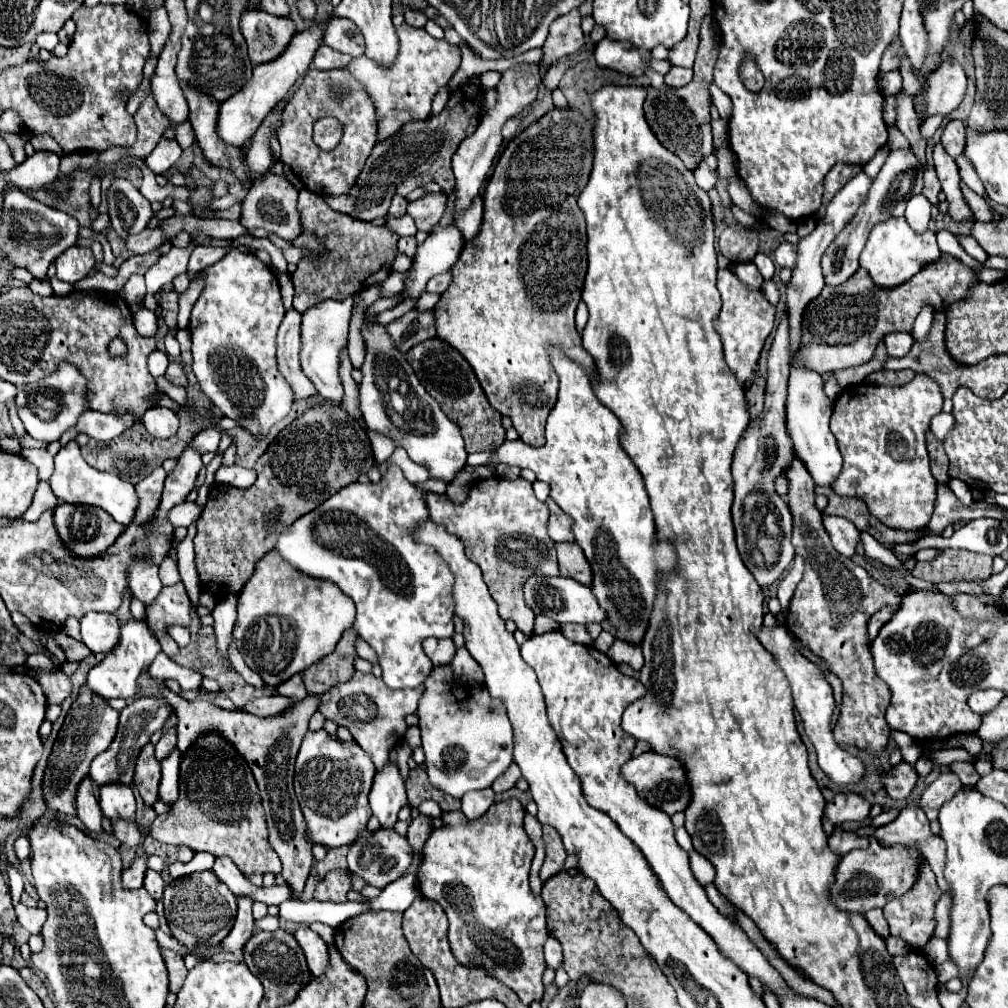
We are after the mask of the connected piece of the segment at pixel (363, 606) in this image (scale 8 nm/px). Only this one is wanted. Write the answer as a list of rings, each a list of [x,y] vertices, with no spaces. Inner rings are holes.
[[[388,463],[388,469],[378,483],[356,481],[354,485],[342,487],[318,509],[286,527],[276,543],[276,551],[298,571],[316,579],[330,579],[354,599],[358,609],[354,629],[376,651],[382,667],[382,681],[392,689],[418,687],[430,675],[432,661],[422,649],[422,641],[426,637],[454,635],[454,599],[450,597],[454,575],[450,573],[446,561],[442,561],[442,557],[438,557],[430,545],[418,545],[414,541],[414,525],[420,525],[426,519],[428,507],[422,491],[402,475],[398,465]]]

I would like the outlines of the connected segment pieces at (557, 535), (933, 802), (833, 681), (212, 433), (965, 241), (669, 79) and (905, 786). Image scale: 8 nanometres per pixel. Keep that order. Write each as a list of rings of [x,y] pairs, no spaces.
[[[546,499],[546,503],[550,507],[550,521],[548,521],[548,533],[550,533],[550,537],[556,543],[558,541],[574,541],[570,517],[566,517],[566,513],[562,513],[562,509],[552,499]]]
[[[942,773],[932,785],[928,785],[924,789],[924,793],[920,795],[918,807],[928,815],[930,821],[934,821],[938,817],[940,807],[948,799],[952,799],[960,787],[962,787],[962,783],[956,773]]]
[[[824,671],[824,675],[826,675],[826,679],[828,679],[828,683],[830,683],[830,685],[832,685],[832,689],[834,689],[833,695],[835,699],[835,710],[831,721],[831,728],[833,729],[836,725],[840,713],[843,688],[842,688],[842,683],[840,683],[840,679],[838,679],[838,677],[834,675],[834,673],[828,673],[828,671]]]
[[[204,429],[204,431],[200,431],[200,433],[192,439],[194,449],[198,449],[200,453],[206,453],[206,451],[216,453],[218,443],[220,443],[220,433],[218,433],[216,429]]]
[[[960,235],[958,237],[958,243],[964,247],[964,251],[970,255],[970,257],[974,257],[976,261],[980,261],[980,263],[984,263],[986,259],[988,259],[988,253],[972,239],[972,235]]]
[[[672,67],[666,75],[666,85],[668,87],[684,87],[692,81],[692,69],[684,67]]]
[[[902,761],[900,765],[892,767],[890,773],[886,773],[886,777],[882,779],[882,785],[892,799],[906,799],[916,781],[918,781],[918,775],[914,767]]]

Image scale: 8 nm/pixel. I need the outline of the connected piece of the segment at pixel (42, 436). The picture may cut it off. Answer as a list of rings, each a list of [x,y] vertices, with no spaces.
[[[62,363],[58,371],[52,375],[36,381],[34,385],[24,385],[18,395],[16,395],[16,405],[18,405],[18,415],[26,427],[26,431],[44,443],[52,443],[62,437],[64,431],[76,425],[78,417],[82,411],[88,409],[86,405],[86,377],[74,365]]]

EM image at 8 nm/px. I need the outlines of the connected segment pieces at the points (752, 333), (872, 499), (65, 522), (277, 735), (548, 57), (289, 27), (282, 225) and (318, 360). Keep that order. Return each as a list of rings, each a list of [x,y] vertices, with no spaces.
[[[728,268],[718,269],[718,291],[722,295],[722,307],[714,327],[722,339],[722,345],[726,347],[726,365],[732,369],[736,381],[748,387],[756,375],[764,341],[774,327],[776,307],[766,301],[760,289],[746,289],[746,285],[742,285]]]
[[[916,375],[902,387],[870,387],[870,383],[858,383],[844,387],[834,401],[834,413],[830,429],[838,441],[838,449],[844,457],[842,473],[834,479],[832,491],[840,497],[862,497],[870,515],[878,517],[892,529],[920,529],[924,527],[934,511],[936,501],[936,479],[930,473],[928,451],[926,451],[926,429],[930,419],[942,411],[942,393],[930,377]]]
[[[62,503],[54,511],[54,523],[56,523],[56,529],[58,529],[62,541],[66,543],[66,547],[72,549],[80,557],[94,557],[94,555],[106,551],[118,539],[118,535],[126,529],[124,525],[116,523],[104,509],[98,509],[94,505],[66,505],[66,503]]]
[[[166,687],[162,689],[162,695],[178,711],[180,753],[186,753],[186,749],[194,745],[194,741],[202,733],[216,731],[216,733],[222,733],[222,737],[226,737],[228,741],[232,741],[238,753],[246,759],[260,787],[262,805],[264,805],[268,827],[270,827],[270,845],[282,859],[282,877],[286,885],[292,889],[292,895],[300,897],[304,883],[308,879],[310,867],[314,863],[314,857],[312,857],[312,841],[306,837],[306,821],[302,817],[302,811],[294,793],[294,761],[296,761],[298,747],[302,743],[302,737],[308,731],[308,719],[318,709],[320,699],[314,695],[308,695],[302,701],[296,701],[286,713],[262,719],[242,709],[216,707],[204,699],[186,701]]]
[[[572,9],[570,13],[558,17],[552,25],[550,25],[550,33],[548,39],[544,43],[544,57],[540,65],[550,65],[554,61],[558,61],[564,55],[570,55],[574,51],[578,51],[584,45],[584,33],[580,29],[580,13],[578,9]]]
[[[246,9],[240,17],[240,31],[248,45],[248,57],[254,65],[280,57],[296,33],[294,21],[274,17],[262,9]]]
[[[270,173],[266,179],[258,181],[258,187],[252,187],[248,191],[248,195],[246,195],[244,203],[242,203],[240,223],[248,231],[260,227],[260,229],[266,229],[266,231],[272,231],[272,233],[280,235],[286,241],[294,241],[302,233],[302,223],[300,223],[296,205],[298,205],[298,191],[296,191],[296,187],[290,181]]]
[[[346,297],[342,301],[324,301],[316,307],[310,307],[302,315],[302,345],[304,345],[300,353],[302,369],[308,375],[308,379],[314,383],[316,391],[338,405],[342,405],[344,401],[344,389],[338,377],[338,355],[348,339],[348,321],[350,321],[352,305],[354,305],[352,297]]]

